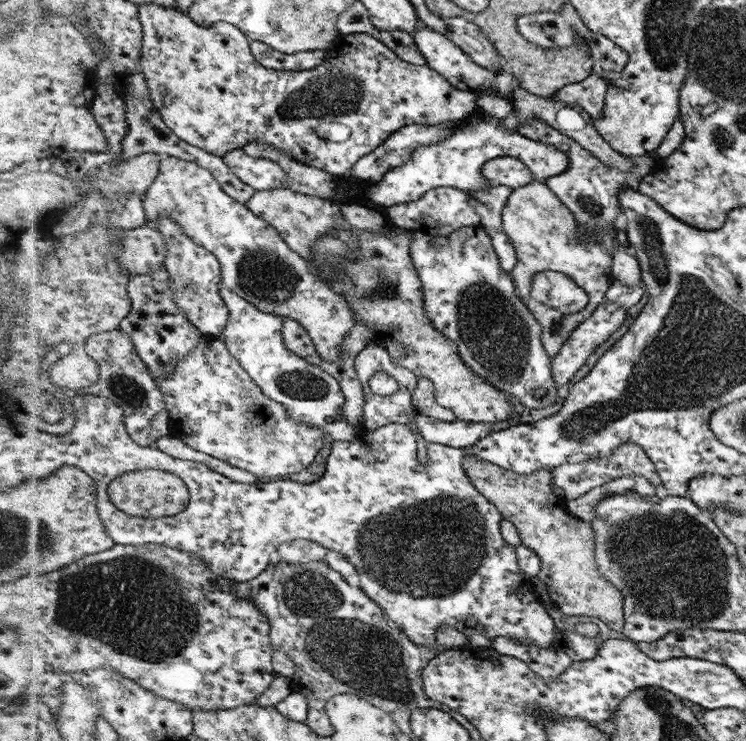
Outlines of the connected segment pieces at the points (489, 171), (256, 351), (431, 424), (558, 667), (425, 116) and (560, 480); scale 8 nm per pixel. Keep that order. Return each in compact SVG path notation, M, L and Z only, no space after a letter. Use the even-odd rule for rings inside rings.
M500 157L482 166L481 176L487 178L489 186L510 186L512 189L531 184L535 175L522 161L511 157Z
M226 284L221 286L222 296L231 310L226 330L216 337L223 340L240 364L253 376L255 381L272 400L279 402L294 418L307 425L324 429L328 442L346 442L356 437L362 429L347 421L343 414L346 401L342 384L327 371L314 366L307 359L300 358L287 349L283 341L283 319L277 314L260 310L247 299L236 294Z
M416 412L415 422L426 442L456 448L475 445L493 432L491 423L468 422L460 419L444 422L418 412Z
M545 606L545 609L554 619L554 637L556 637L554 648L540 648L534 645L525 645L522 641L512 640L512 638L506 638L506 636L496 636L496 638L491 642L491 648L500 654L513 656L514 658L523 660L534 672L536 672L537 675L554 680L562 676L563 672L573 663L573 661L583 661L594 658L597 655L597 650L600 648L602 641L606 639L626 639L623 633L612 631L605 622L596 618L596 616L583 616L585 619L582 619L581 617L580 622L597 624L600 631L598 636L596 636L596 638L580 636L580 634L576 634L574 630L574 624L578 622L578 618L572 618L572 616L564 614L556 606L553 608L552 606ZM582 620L587 622L582 622Z
M138 4L141 10L141 18L145 27L145 40L142 54L143 71L147 74L148 86L150 86L150 96L155 102L157 109L162 113L166 124L180 135L186 142L198 146L210 153L226 158L232 150L244 150L247 144L255 140L267 140L278 150L284 150L290 154L292 160L299 164L313 166L334 175L344 175L350 172L351 168L360 161L360 158L371 154L378 149L384 141L396 130L400 130L408 125L435 125L442 121L460 121L467 118L469 113L475 110L476 94L458 90L448 83L442 74L438 74L428 65L418 66L410 62L404 62L396 52L388 48L387 44L380 42L375 36L366 33L346 34L341 33L335 39L331 49L327 50L327 56L322 64L312 70L283 71L267 67L263 60L258 60L252 49L252 41L240 30L240 28L230 22L220 22L210 27L200 26L192 19L189 13L184 13L174 7L165 7L157 4Z
M627 442L627 444L620 446L611 456L597 458L597 460L585 460L576 464L565 463L556 469L552 469L551 473L552 490L556 492L556 497L564 500L582 497L585 493L589 493L590 490L597 486L606 485L607 482L615 481L617 478L636 476L637 474L647 478L653 484L656 492L654 497L665 498L668 496L666 487L662 484L660 475L656 470L655 463L651 461L651 458L648 458L642 446L638 446L633 442Z

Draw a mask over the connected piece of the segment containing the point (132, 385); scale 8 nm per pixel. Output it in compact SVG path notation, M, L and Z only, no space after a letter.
M116 329L91 336L88 352L101 364L98 384L86 391L98 396L107 396L119 403L125 410L127 431L136 442L145 447L154 447L162 436L171 434L171 412L162 385L151 373L146 361L139 355L132 336L125 330Z

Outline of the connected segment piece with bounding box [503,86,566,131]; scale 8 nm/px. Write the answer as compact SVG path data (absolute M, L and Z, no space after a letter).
M517 86L514 93L514 111L508 117L503 118L503 126L507 130L518 131L521 120L530 119L535 116L559 129L556 123L556 113L566 107L566 104L559 100L540 97Z

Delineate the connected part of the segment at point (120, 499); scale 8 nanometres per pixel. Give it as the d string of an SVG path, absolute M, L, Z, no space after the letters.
M147 468L135 470L117 478L110 488L112 503L128 515L144 518L164 518L184 513L190 506L191 490L188 483L173 472Z

